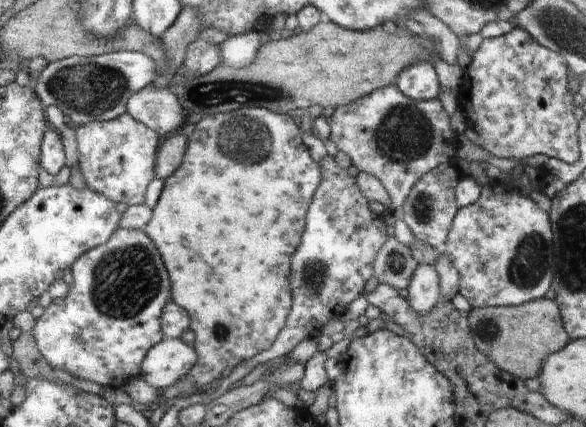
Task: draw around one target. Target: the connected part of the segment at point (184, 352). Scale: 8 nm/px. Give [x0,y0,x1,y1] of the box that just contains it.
[139,339,197,392]

